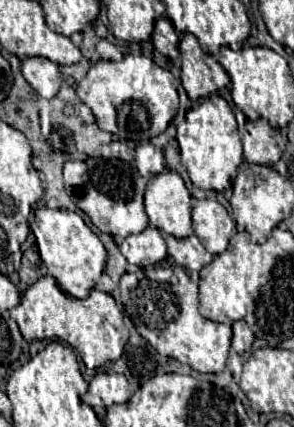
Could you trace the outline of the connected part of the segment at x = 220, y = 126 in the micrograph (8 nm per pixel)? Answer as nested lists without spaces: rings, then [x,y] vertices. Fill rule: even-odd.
[[[210,95],[196,109],[186,113],[186,127],[177,127],[176,130],[180,159],[190,181],[200,189],[212,189],[218,193],[230,189],[242,163],[242,141],[230,105],[220,95]]]

